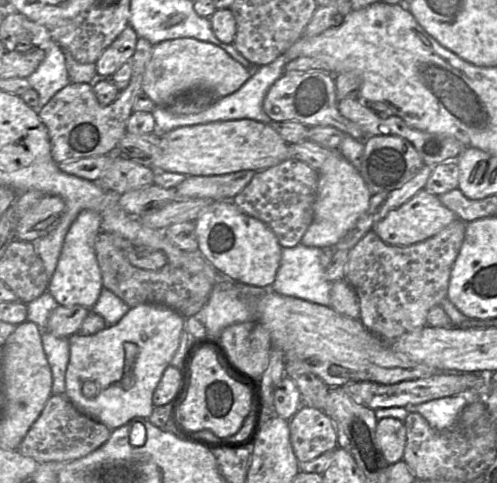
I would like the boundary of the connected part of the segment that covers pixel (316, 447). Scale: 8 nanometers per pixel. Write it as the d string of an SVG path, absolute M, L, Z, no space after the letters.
M302 404L289 420L289 432L298 462L311 461L338 447L333 421L322 410L312 406Z

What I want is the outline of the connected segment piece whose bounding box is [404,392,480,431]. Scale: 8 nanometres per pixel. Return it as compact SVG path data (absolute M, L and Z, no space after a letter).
M461 392L456 396L443 397L417 405L407 405L404 408L410 413L422 415L429 425L437 430L452 427L457 421L462 410L472 398L480 397L473 392Z

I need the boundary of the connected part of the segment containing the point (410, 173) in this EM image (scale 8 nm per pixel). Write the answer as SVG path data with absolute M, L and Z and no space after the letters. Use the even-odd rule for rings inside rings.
M370 135L363 143L364 153L360 173L372 195L400 188L412 179L424 165L414 146L400 136Z

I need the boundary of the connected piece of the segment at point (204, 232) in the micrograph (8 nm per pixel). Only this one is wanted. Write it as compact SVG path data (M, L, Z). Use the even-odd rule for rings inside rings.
M216 200L195 220L198 252L232 281L271 288L282 257L275 233L262 221L242 212L233 200Z

